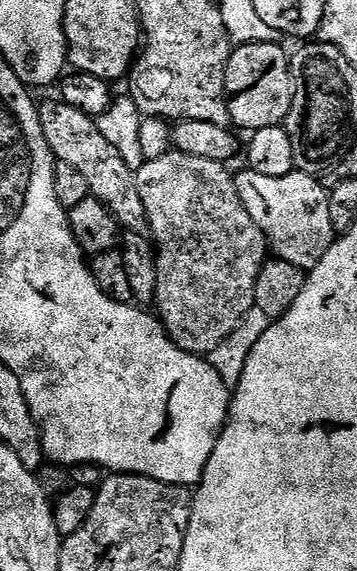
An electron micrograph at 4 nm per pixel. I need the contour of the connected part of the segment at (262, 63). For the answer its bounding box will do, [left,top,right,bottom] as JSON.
[224,40,293,128]

